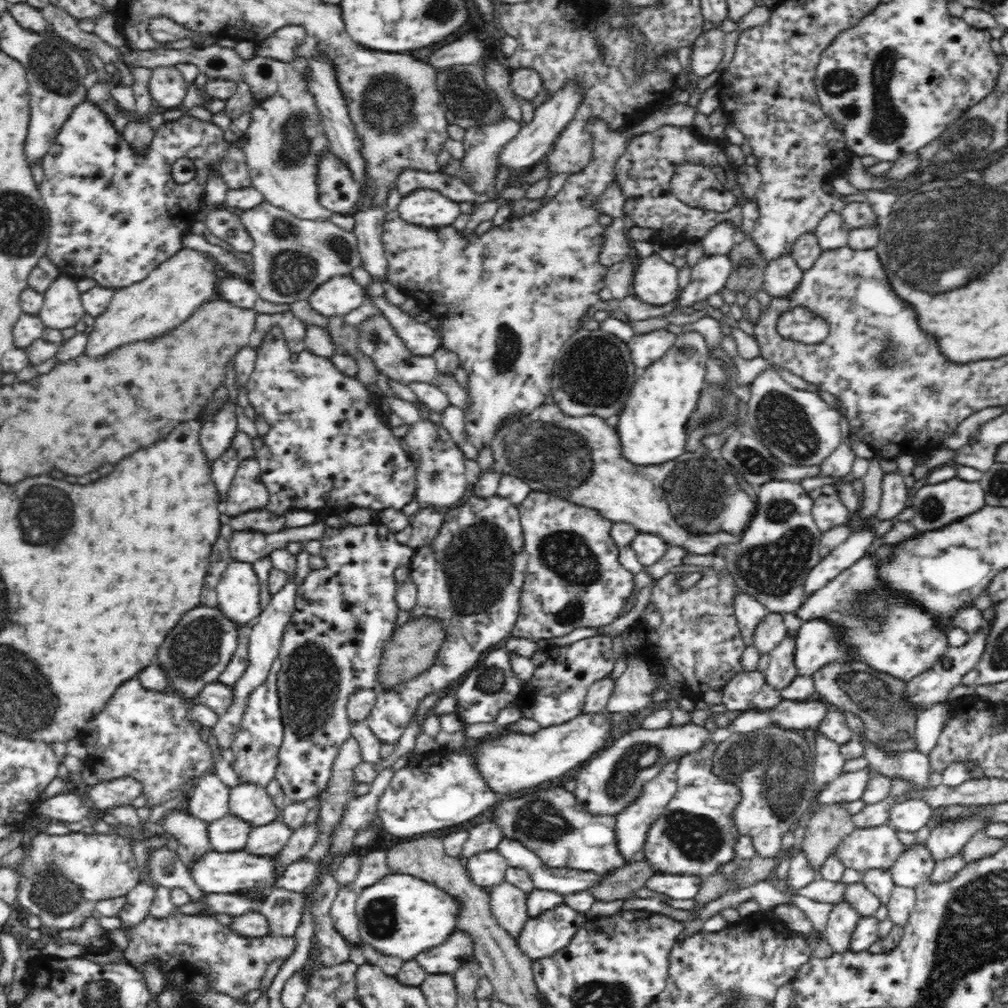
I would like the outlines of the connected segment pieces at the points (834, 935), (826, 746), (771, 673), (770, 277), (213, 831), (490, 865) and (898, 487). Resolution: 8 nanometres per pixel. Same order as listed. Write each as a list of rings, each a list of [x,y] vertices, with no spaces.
[[[844,898],[831,905],[822,936],[829,942],[833,950],[844,952],[844,950],[848,950],[848,940],[861,917],[852,903]]]
[[[822,733],[815,738],[815,751],[812,784],[815,794],[818,795],[842,774],[845,758],[838,743],[826,738]]]
[[[787,634],[781,642],[767,654],[768,664],[766,667],[765,680],[776,689],[782,689],[792,682],[792,678],[798,674],[795,663],[796,637]]]
[[[790,249],[766,262],[762,287],[771,296],[788,294],[803,276],[803,268],[795,261]]]
[[[227,813],[209,822],[210,842],[212,851],[232,852],[246,849],[253,825],[247,820]]]
[[[482,850],[472,856],[466,856],[464,865],[472,882],[480,887],[494,886],[505,878],[507,860],[496,850]]]
[[[896,468],[894,472],[882,472],[880,478],[880,502],[879,509],[876,512],[876,519],[892,519],[898,516],[906,507],[904,503],[908,500],[909,487],[905,483],[903,472]]]

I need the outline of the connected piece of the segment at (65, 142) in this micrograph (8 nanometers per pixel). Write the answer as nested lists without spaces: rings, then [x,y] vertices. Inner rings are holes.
[[[88,98],[82,100],[72,108],[69,116],[60,124],[54,143],[41,161],[44,176],[42,184],[39,186],[39,191],[44,201],[44,207],[49,213],[48,230],[50,230],[48,232],[48,252],[46,252],[46,255],[56,265],[60,275],[74,277],[76,280],[82,277],[92,278],[92,280],[96,280],[98,286],[103,286],[104,288],[122,288],[128,286],[128,284],[132,284],[132,282],[136,282],[136,280],[146,278],[147,274],[153,268],[156,268],[160,262],[168,260],[168,257],[172,256],[176,250],[182,248],[180,236],[191,228],[191,225],[196,221],[198,213],[205,207],[204,192],[206,192],[208,178],[218,176],[218,174],[221,176],[220,165],[223,163],[224,158],[226,158],[228,151],[231,151],[237,144],[237,138],[233,137],[228,130],[222,128],[220,125],[202,121],[185,114],[177,120],[166,121],[158,126],[149,146],[144,149],[136,149],[136,147],[132,147],[126,141],[123,132],[116,128],[116,125],[108,118],[108,115],[104,113],[102,108],[88,100]],[[178,158],[190,158],[194,162],[195,176],[187,183],[176,183],[172,179],[170,166]]]

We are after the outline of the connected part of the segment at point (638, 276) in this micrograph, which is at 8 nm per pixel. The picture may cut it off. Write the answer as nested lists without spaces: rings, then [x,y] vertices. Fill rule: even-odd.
[[[659,255],[642,257],[634,271],[632,296],[642,302],[660,306],[676,298],[679,288],[679,269]]]

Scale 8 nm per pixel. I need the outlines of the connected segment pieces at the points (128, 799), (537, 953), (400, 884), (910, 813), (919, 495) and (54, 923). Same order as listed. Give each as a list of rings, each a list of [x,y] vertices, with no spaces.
[[[132,776],[89,786],[88,802],[94,809],[103,812],[114,806],[131,805],[142,793],[142,784]]]
[[[563,902],[538,918],[526,920],[514,942],[531,961],[542,960],[564,948],[586,920],[587,913],[578,912]]]
[[[390,873],[376,884],[363,888],[357,898],[358,945],[370,944],[383,955],[408,960],[416,954],[444,944],[459,930],[463,900],[431,881],[408,874]]]
[[[905,800],[889,810],[890,824],[894,829],[916,833],[930,818],[932,808],[925,800]]]
[[[958,476],[928,483],[914,492],[914,496],[910,498],[910,508],[912,509],[912,522],[917,530],[932,530],[932,528],[940,528],[948,522],[958,520],[960,516],[972,514],[978,508],[984,506],[984,492],[980,488],[978,481],[967,481]]]
[[[38,828],[30,842],[22,847],[22,858],[16,867],[10,866],[16,875],[16,900],[18,904],[28,910],[30,914],[40,918],[41,925],[48,930],[66,930],[80,928],[81,924],[97,909],[99,900],[116,898],[128,894],[138,878],[140,870],[136,863],[136,856],[132,851],[130,840],[114,833],[102,834],[93,829],[84,829],[80,832],[68,834],[48,835],[43,828]]]

